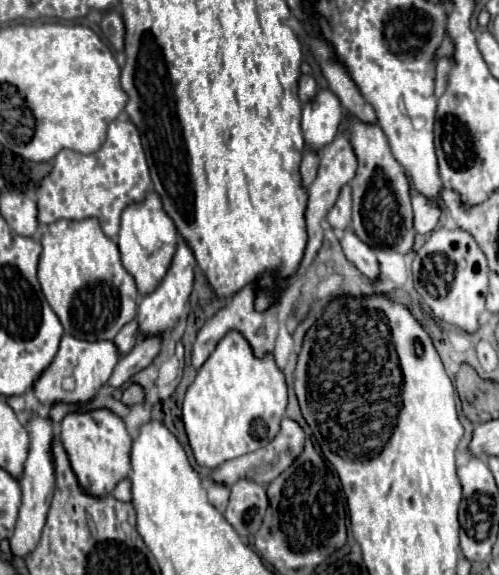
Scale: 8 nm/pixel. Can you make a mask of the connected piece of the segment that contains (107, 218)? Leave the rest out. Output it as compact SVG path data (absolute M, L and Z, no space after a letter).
M114 120L108 126L108 138L102 144L102 148L94 154L80 154L74 150L60 150L54 158L54 168L48 176L42 178L42 182L36 186L36 204L38 204L38 220L40 224L52 224L56 220L84 220L84 218L98 218L100 226L104 230L104 234L108 238L116 238L118 230L120 230L120 214L126 206L142 202L146 192L150 188L150 174L148 174L148 164L146 164L146 156L140 144L140 136L136 126L126 120Z

